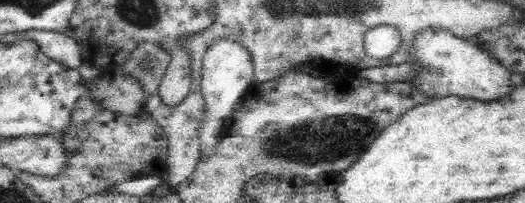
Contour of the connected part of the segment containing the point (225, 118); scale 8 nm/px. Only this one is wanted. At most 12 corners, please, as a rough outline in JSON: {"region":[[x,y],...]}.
{"region":[[215,40],[203,58],[200,157],[216,154],[254,78],[248,52]]}

